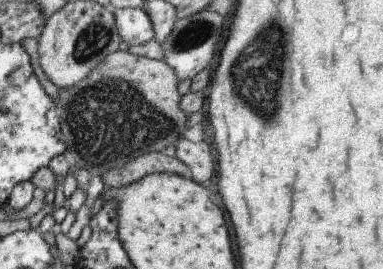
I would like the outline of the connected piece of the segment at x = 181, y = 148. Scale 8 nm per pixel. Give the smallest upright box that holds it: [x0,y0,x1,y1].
[174,136,214,185]

